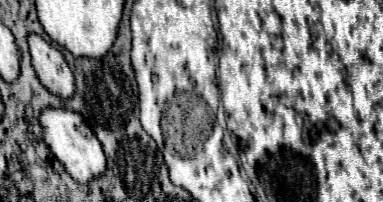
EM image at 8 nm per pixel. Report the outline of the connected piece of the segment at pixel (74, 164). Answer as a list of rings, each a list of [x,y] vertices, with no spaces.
[[[46,108],[40,114],[40,124],[44,128],[44,140],[48,148],[52,148],[52,154],[66,166],[68,174],[74,180],[90,182],[106,172],[108,166],[106,166],[106,154],[102,150],[102,144],[78,112],[66,108]]]

